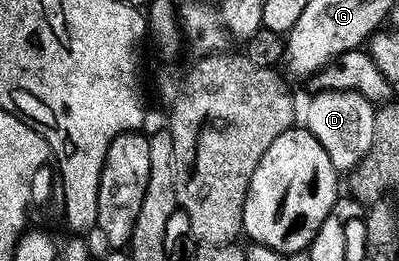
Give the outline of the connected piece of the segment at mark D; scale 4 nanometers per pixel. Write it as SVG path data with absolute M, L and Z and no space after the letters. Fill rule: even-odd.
M322 89L315 93L305 105L304 128L308 129L311 135L315 135L315 139L319 139L319 147L327 151L327 159L331 159L335 168L339 171L356 169L357 164L368 155L369 148L373 146L377 135L377 115L374 102L369 101L355 90Z

